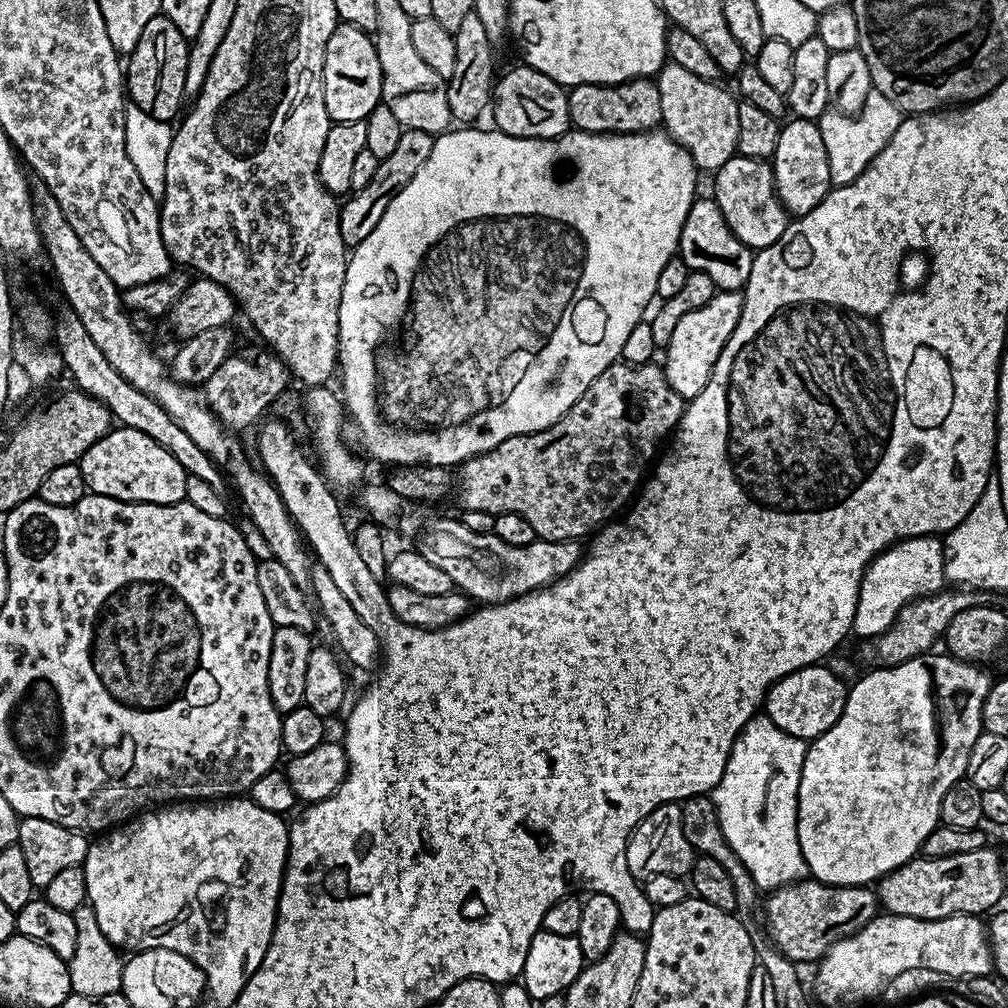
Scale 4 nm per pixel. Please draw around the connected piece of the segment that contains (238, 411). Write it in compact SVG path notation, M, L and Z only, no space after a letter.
M264 350L256 364L244 356L236 355L229 355L228 360L222 362L218 370L214 370L214 374L202 385L202 395L205 404L211 408L220 423L233 433L240 434L243 428L248 428L251 424L259 425L265 419L264 411L289 391L290 373L280 357L271 351Z

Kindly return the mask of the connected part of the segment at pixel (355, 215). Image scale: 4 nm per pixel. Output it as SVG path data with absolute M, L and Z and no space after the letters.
M404 129L402 138L398 138L398 147L390 153L390 158L380 161L378 170L374 170L374 178L370 178L370 182L366 182L366 186L362 186L362 190L352 192L341 203L340 229L345 245L360 244L362 238L367 238L370 230L374 230L374 226L378 226L378 222L382 218L382 214L386 214L386 206L390 206L394 194L398 194L398 190L402 190L402 186L406 186L406 182L410 182L410 178L414 178L414 174L418 174L419 168L426 163L426 158L430 158L430 150L434 150L435 141L436 136L426 130Z

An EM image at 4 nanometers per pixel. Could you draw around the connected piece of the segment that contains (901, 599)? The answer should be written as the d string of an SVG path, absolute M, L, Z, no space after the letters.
M909 536L906 540L898 540L885 552L879 552L868 565L862 578L862 586L858 594L858 606L854 610L852 632L860 638L871 638L882 634L898 618L900 611L920 596L930 596L933 592L945 587L944 578L944 542L940 536Z

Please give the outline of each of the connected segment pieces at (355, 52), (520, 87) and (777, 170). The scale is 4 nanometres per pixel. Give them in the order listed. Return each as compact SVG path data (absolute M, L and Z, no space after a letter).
M337 23L330 42L326 42L324 51L324 97L329 118L337 124L367 120L382 100L382 66L378 62L376 41L365 29L355 28L353 24Z
M527 66L512 68L495 81L492 90L490 116L496 119L495 127L508 136L549 140L570 128L570 108L565 85L546 78L538 70Z
M795 118L789 119L789 121L789 124L785 123L780 129L778 146L774 150L770 163L778 198L789 217L795 218L814 210L814 206L818 206L818 202L822 202L822 198L826 198L826 194L833 187L833 183L830 178L830 158L826 158L826 145L822 143L822 130L819 123L814 120L798 120Z

